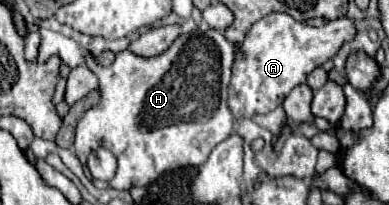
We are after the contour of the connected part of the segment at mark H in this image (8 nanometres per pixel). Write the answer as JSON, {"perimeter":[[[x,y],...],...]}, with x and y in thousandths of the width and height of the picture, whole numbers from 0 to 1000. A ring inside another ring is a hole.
{"perimeter":[[[496,141],[460,171],[445,220],[388,288],[337,268],[337,249],[301,259],[296,298],[275,327],[239,298],[229,337],[254,385],[260,493],[219,551],[198,610],[198,688],[188,698],[203,785],[219,805],[234,737],[270,717],[306,795],[296,863],[275,893],[290,922],[373,912],[404,883],[419,844],[465,824],[465,805],[512,805],[501,756],[537,756],[553,707],[599,659],[599,561],[584,522],[584,424],[594,385],[594,317],[604,288],[604,229],[558,141]]]}

